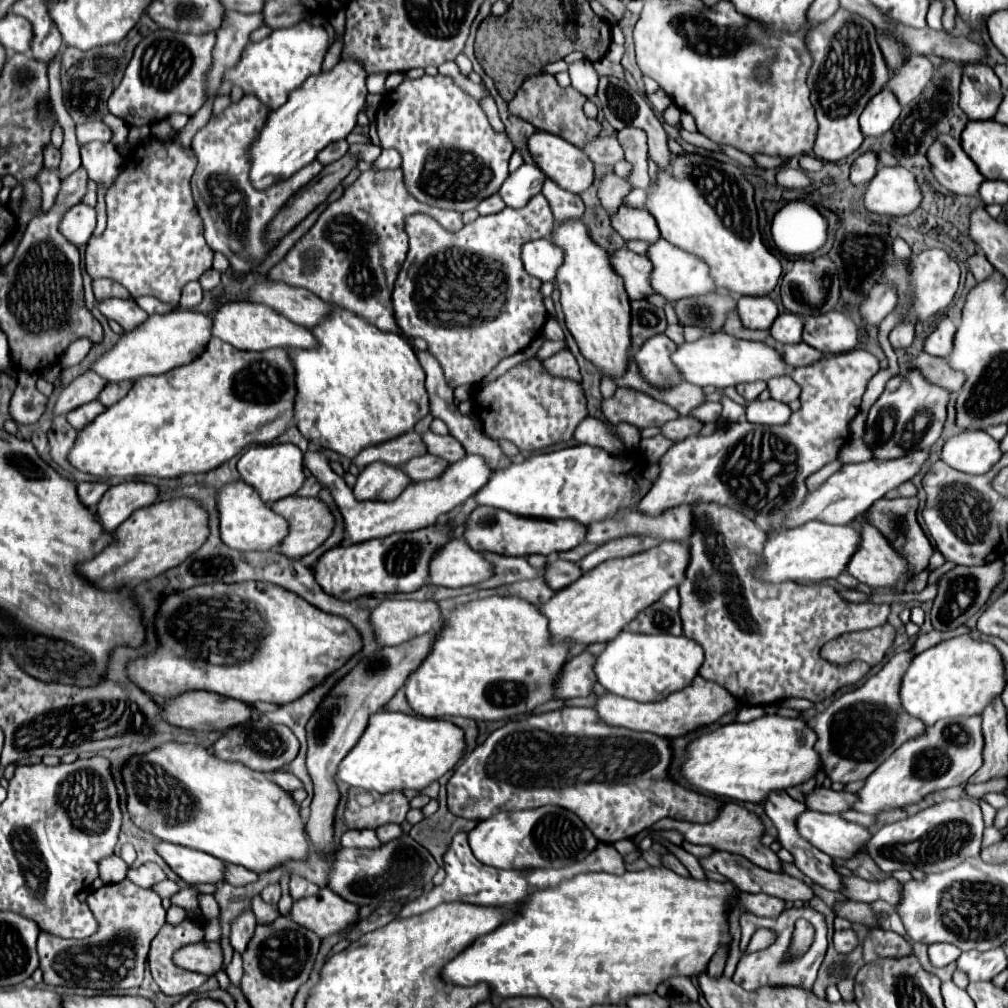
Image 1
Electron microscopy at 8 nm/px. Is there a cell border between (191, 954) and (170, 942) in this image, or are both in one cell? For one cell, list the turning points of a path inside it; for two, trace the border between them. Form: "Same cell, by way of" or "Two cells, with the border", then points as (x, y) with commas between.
Two cells, with the border (204, 940), (181, 947), (173, 955), (173, 961), (175, 965), (187, 971), (209, 976)

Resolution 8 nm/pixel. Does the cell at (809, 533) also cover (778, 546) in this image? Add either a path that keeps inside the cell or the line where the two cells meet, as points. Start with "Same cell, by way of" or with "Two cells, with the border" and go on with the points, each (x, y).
Same cell, by way of (793, 543)

